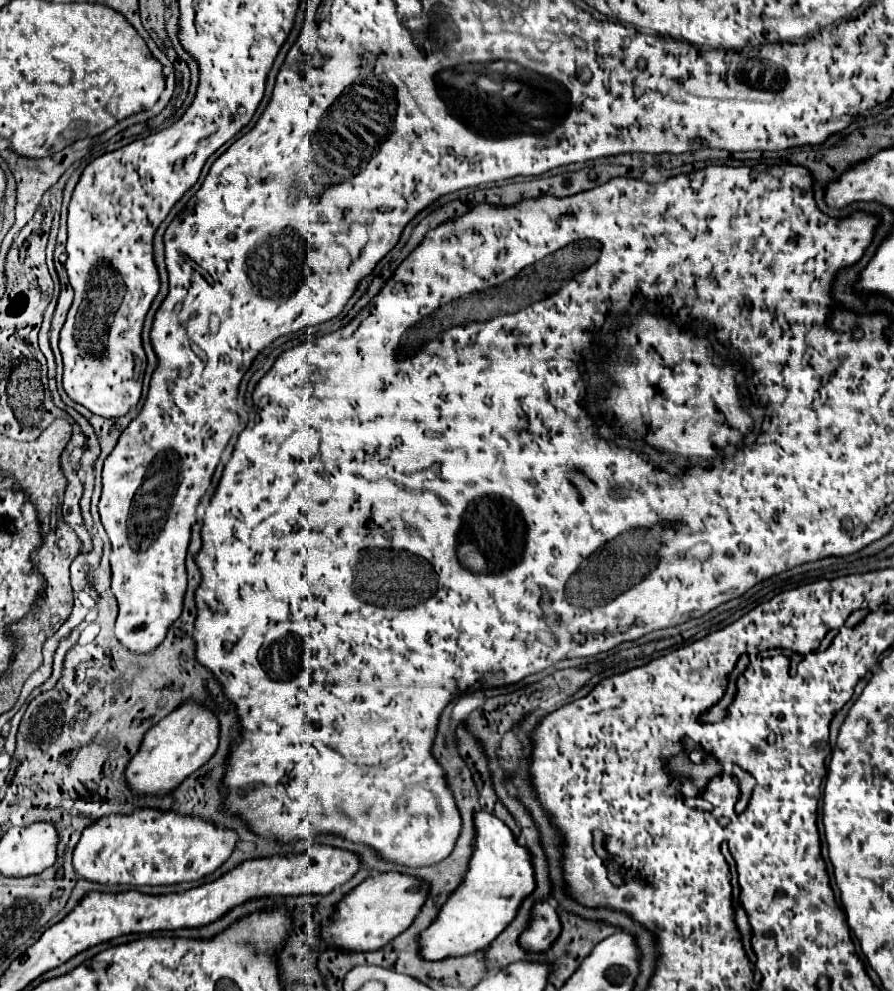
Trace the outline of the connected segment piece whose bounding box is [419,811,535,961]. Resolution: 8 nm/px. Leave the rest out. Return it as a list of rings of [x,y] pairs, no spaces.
[[[487,811],[475,813],[475,827],[479,837],[475,839],[475,853],[467,877],[459,889],[451,893],[437,921],[433,921],[419,937],[421,953],[427,961],[467,955],[491,945],[491,941],[515,919],[523,899],[535,891],[533,855],[527,847],[519,845],[513,831]]]

